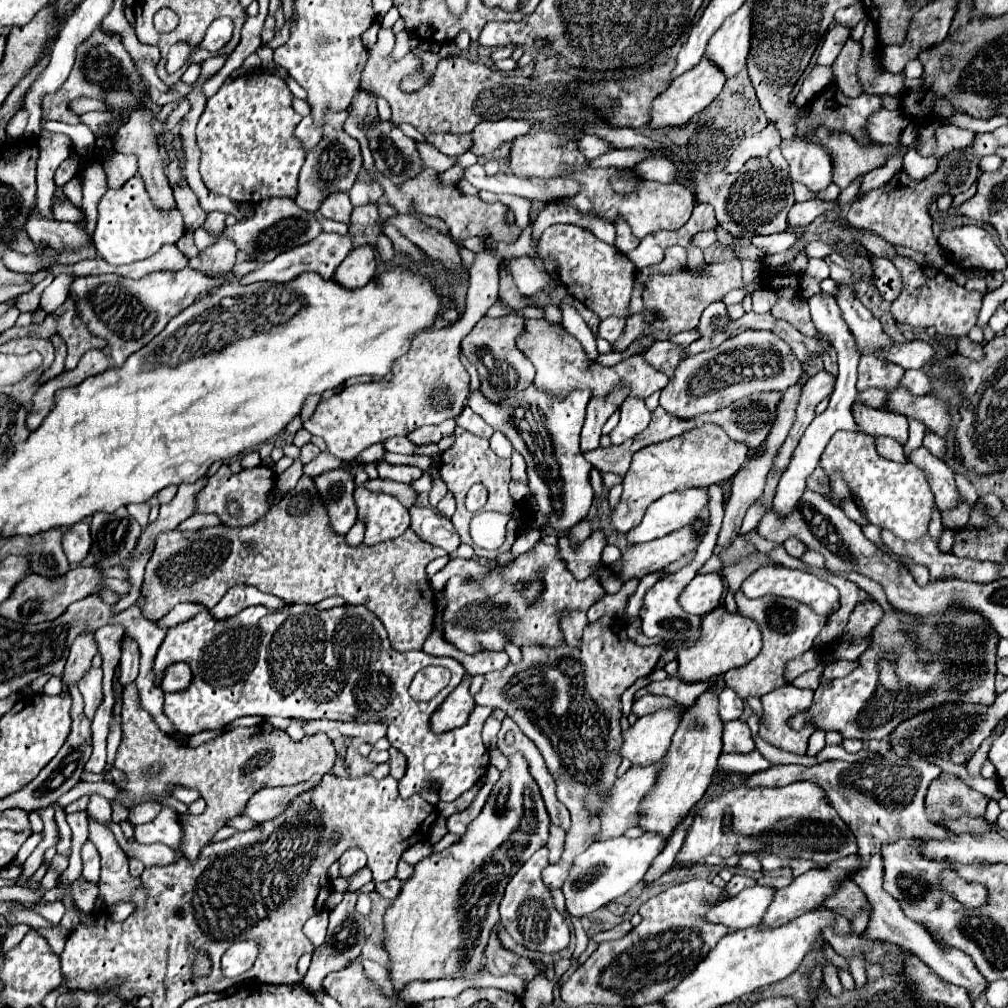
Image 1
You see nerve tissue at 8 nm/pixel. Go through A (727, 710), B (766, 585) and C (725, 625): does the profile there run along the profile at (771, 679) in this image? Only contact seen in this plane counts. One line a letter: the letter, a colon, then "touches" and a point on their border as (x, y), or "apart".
A: touches (735, 691)
B: touches (787, 597)
C: touches (761, 644)

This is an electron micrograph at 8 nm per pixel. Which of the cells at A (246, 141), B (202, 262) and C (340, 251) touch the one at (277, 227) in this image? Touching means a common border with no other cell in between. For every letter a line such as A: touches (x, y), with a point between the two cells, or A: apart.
A: touches (274, 196)
B: touches (220, 239)
C: touches (288, 249)

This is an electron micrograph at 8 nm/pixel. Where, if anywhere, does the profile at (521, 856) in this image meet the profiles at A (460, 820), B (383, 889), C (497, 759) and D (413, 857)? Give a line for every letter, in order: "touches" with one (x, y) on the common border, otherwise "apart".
A: touches (480, 812)
B: touches (398, 891)
C: touches (509, 765)
D: touches (423, 858)

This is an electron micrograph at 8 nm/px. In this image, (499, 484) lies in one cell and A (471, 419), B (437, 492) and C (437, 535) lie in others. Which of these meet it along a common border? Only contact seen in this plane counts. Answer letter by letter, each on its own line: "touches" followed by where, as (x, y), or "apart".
A: touches (471, 432)
B: touches (441, 478)
C: touches (455, 530)

